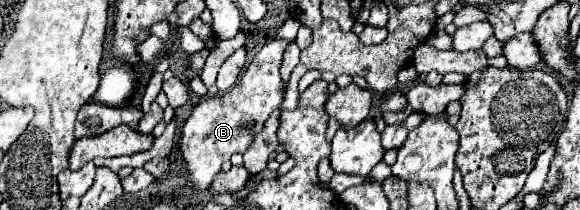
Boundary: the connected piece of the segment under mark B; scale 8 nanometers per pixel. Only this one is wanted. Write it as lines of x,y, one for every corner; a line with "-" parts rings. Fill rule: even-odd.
275,39
269,45
265,45
255,55
249,69
239,77
237,85
229,93
203,99
195,107
193,115
187,119
181,137
181,151
197,191
209,189
213,177
221,171
221,165
229,161
231,155
237,151
245,153
249,141
253,141
253,135
261,131
261,125
269,119
273,109
281,107
283,85
279,69
287,45
289,45
287,39

